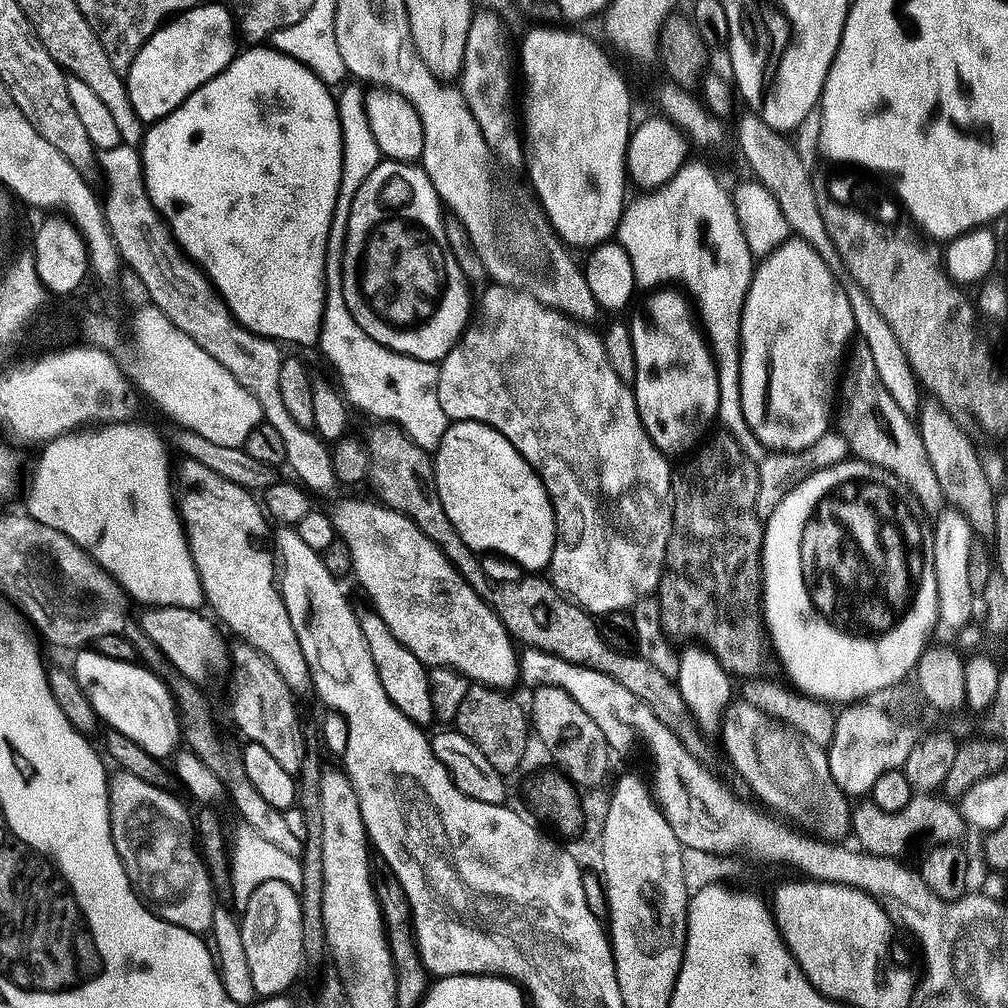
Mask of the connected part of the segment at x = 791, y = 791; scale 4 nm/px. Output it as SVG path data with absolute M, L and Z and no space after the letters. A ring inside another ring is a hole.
M733 702L729 704L727 712L724 713L723 740L724 748L728 751L729 762L736 767L737 774L752 787L753 792L767 805L764 805L767 809L773 808L770 810L781 817L793 816L794 819L801 820L809 828L807 829L809 833L815 834L822 840L844 842L847 841L847 836L853 835L853 805L848 805L851 804L849 797L844 795L830 774L827 751L814 746L814 742L810 742L810 738L802 738L802 734L798 734L790 726L770 718L754 706L743 702Z

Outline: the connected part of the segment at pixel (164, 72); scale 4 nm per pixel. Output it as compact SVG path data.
M205 2L202 7L177 15L155 32L126 74L130 102L146 126L165 120L178 110L203 84L231 66L238 55L238 29L227 7Z

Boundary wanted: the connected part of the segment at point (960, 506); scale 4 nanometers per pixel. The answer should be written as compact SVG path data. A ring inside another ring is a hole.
M935 402L923 405L918 415L918 427L930 466L934 466L934 474L938 474L945 501L968 519L968 525L979 539L981 536L991 541L994 537L994 510L998 492L986 476L982 456L976 453L972 445L973 437L957 417Z

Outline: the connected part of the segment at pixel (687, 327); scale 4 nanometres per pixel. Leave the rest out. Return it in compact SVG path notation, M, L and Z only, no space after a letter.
M656 290L651 296L652 301L641 312L633 311L630 319L634 358L638 358L634 385L638 414L646 434L661 452L691 453L705 439L704 431L717 423L720 371L716 369L716 359L712 357L703 331L694 323L694 312L685 293Z

